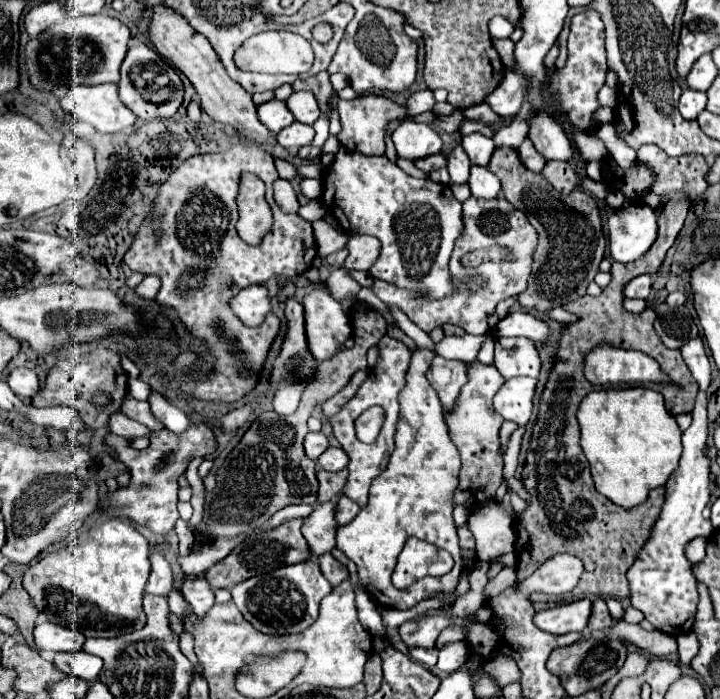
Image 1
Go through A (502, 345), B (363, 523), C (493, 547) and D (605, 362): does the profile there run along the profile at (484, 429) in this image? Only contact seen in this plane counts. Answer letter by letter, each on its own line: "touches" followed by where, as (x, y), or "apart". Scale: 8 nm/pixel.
A: touches (499, 372)
B: touches (458, 454)
C: touches (482, 505)
D: apart

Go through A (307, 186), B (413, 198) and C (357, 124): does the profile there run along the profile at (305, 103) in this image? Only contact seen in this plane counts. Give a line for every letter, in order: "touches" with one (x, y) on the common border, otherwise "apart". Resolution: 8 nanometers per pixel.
A: apart
B: apart
C: apart

